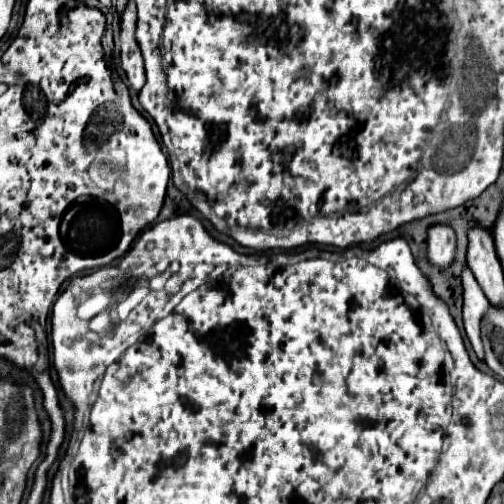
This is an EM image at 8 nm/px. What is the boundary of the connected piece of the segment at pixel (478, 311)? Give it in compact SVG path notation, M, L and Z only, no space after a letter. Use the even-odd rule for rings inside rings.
M463 266L461 272L461 282L463 282L463 326L467 332L467 338L475 350L475 354L483 360L483 346L481 346L481 338L479 338L479 322L481 316L485 314L489 300L485 298L481 286L475 282L473 272L469 270L469 266Z

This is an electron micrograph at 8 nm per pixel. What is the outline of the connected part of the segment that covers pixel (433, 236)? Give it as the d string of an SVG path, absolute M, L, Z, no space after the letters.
M433 224L429 228L429 260L439 266L447 268L455 256L455 232L449 224Z

